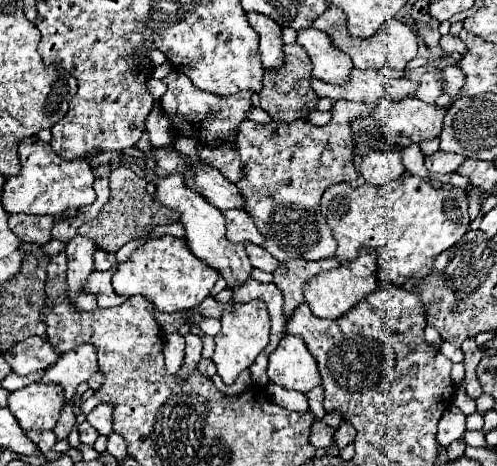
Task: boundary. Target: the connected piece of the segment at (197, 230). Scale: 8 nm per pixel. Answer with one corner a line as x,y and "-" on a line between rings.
169,175
165,179
159,179
155,199
161,205
181,213
181,223
185,225
185,239
187,239
189,249
193,251
195,257
201,257
201,261
205,261
207,265
213,265
221,273
221,277
227,281
227,289
235,289
237,285
241,285
241,281
245,281
245,277
251,275
253,265
245,253
245,245
227,241
225,217
221,215
221,211
217,207
213,207
209,201
205,201
205,197
201,197
199,193
185,187
183,175

